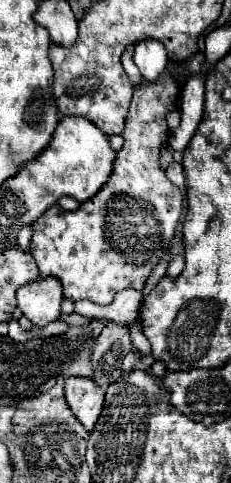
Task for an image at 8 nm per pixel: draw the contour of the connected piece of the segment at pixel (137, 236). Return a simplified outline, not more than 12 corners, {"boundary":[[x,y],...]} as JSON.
{"boundary":[[180,76],[134,88],[124,146],[94,198],[32,224],[64,298],[142,290],[184,196],[160,168]]}

